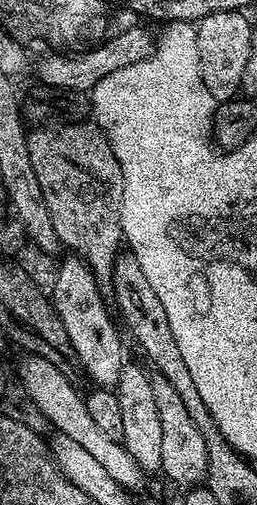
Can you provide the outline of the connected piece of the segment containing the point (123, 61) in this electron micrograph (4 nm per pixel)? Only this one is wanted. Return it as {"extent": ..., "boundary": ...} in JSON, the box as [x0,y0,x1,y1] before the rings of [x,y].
{"extent":[37,24,155,92],"boundary":[[[140,24],[131,28],[122,35],[106,37],[106,42],[85,50],[82,54],[69,54],[73,52],[49,52],[37,66],[37,74],[40,85],[58,86],[59,88],[71,88],[72,90],[84,90],[92,92],[95,84],[103,80],[103,76],[111,76],[111,72],[119,72],[119,68],[127,68],[131,64],[139,64],[147,60],[153,54],[155,34],[148,30],[148,25]]]}

